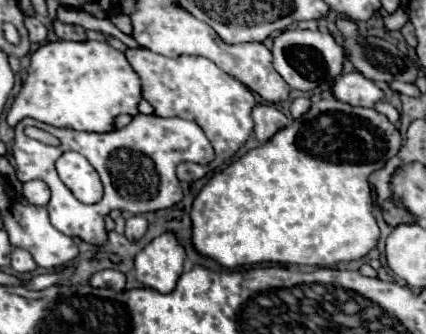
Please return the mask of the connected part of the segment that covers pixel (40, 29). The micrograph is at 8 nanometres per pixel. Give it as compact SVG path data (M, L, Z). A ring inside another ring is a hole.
M26 16L26 28L30 32L30 40L32 42L38 42L38 44L46 42L46 26L38 18Z

